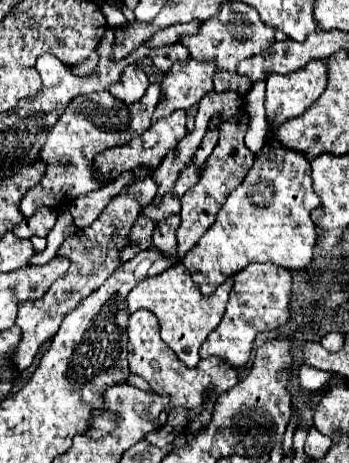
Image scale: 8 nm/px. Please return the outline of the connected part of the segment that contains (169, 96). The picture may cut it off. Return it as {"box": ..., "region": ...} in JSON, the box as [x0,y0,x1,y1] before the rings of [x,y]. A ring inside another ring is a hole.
{"box":[153,60,215,118],"region":[[[189,60],[187,64],[175,64],[171,72],[161,80],[163,98],[157,104],[153,118],[163,118],[173,110],[187,110],[195,106],[203,94],[213,90],[215,66],[207,62]]]}

